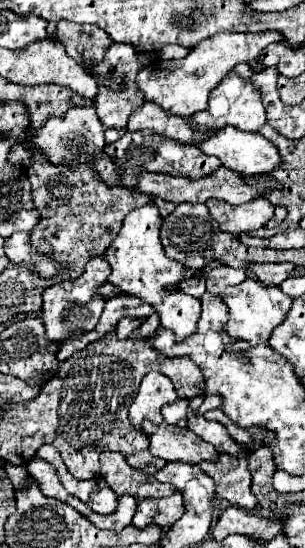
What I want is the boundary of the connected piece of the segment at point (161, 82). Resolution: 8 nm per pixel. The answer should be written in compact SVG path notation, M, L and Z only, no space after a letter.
M218 33L210 39L200 41L184 59L180 61L154 61L136 75L136 87L144 93L146 101L160 105L170 115L190 117L202 111L208 103L208 93L220 83L220 79L238 63L254 61L270 43L280 43L288 47L288 41L280 33Z

